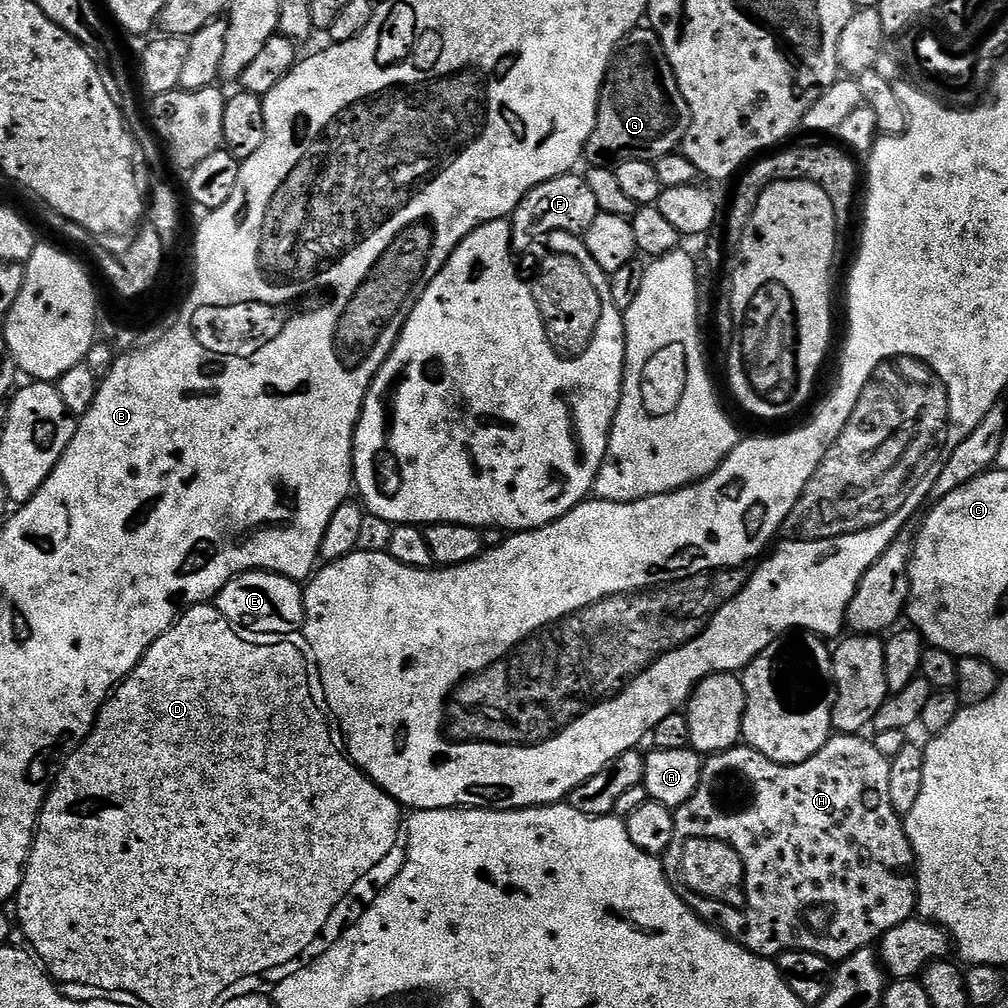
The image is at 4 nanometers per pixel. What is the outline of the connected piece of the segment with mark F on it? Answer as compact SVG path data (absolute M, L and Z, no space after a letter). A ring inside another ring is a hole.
M570 171L550 178L531 188L526 194L526 198L522 198L520 205L512 211L510 223L513 253L520 254L520 252L526 251L535 240L540 240L543 236L550 235L551 232L582 234L586 230L590 230L594 218L598 218L600 212L594 193L590 190L590 186L586 186L583 175Z

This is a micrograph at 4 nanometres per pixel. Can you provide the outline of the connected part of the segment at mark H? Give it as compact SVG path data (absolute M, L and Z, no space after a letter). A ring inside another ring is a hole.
M833 734L806 762L801 764L775 764L760 751L747 744L739 745L728 751L711 753L705 760L699 778L698 790L680 808L673 811L675 818L674 838L662 857L664 872L670 886L686 902L705 924L719 928L725 936L738 941L746 950L756 956L779 957L782 952L813 952L830 962L839 962L850 958L858 950L872 948L886 934L902 922L913 919L917 911L916 902L916 855L908 841L904 821L890 806L890 759L876 749L871 739L864 734ZM700 840L717 840L720 844L732 848L732 852L712 852L705 860L692 856L684 860L691 852L700 848Z

